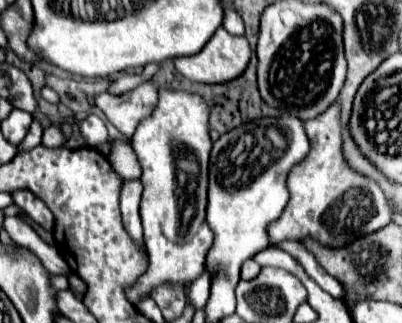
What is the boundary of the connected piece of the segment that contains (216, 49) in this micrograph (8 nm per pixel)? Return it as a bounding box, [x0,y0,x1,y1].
[174,26,250,84]

